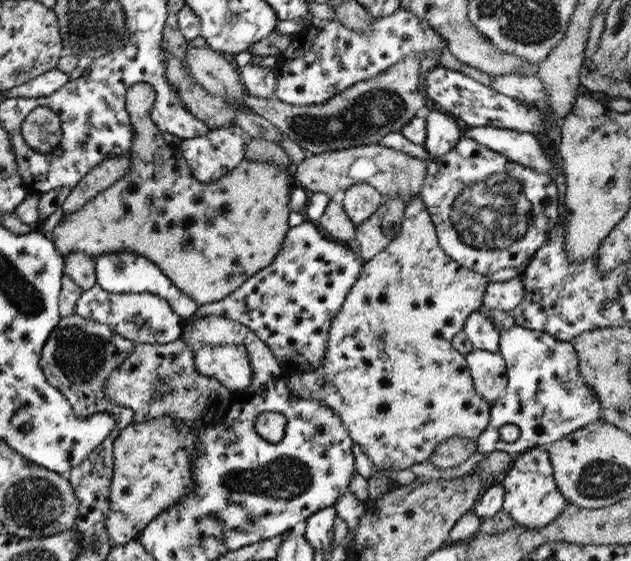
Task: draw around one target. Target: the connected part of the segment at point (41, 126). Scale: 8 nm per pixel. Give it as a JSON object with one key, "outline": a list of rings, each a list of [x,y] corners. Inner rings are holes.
{"outline":[[[39,106],[24,119],[21,134],[34,151],[50,152],[62,140],[61,120],[53,110]]]}

